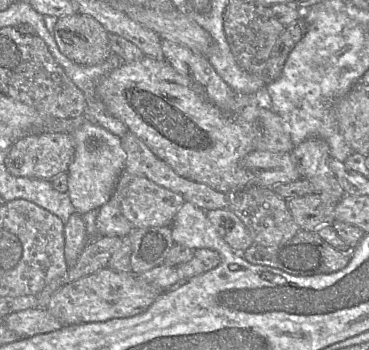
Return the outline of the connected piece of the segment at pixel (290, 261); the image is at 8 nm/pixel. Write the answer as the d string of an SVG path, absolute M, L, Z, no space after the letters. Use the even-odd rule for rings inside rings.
M299 230L291 239L273 246L253 244L243 257L251 264L270 266L291 275L312 276L337 272L345 268L350 261L350 253L343 253L326 241L315 231Z

